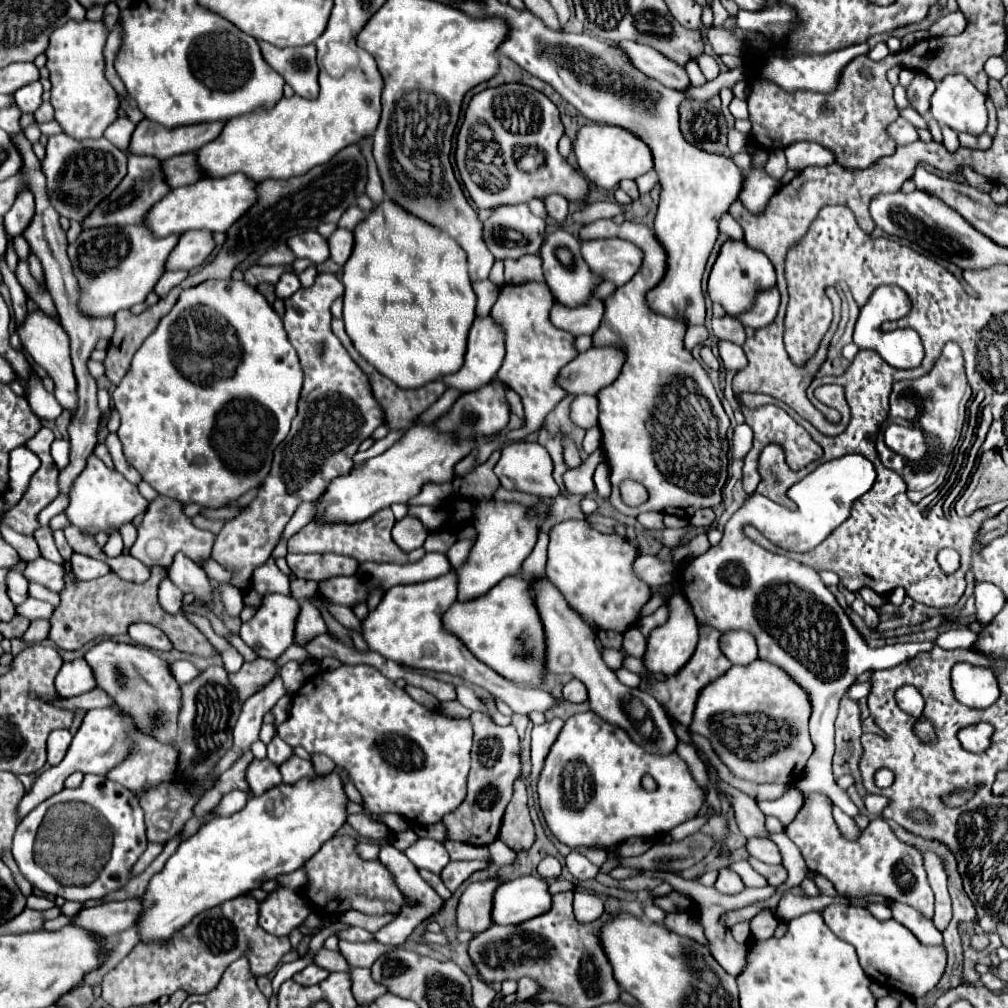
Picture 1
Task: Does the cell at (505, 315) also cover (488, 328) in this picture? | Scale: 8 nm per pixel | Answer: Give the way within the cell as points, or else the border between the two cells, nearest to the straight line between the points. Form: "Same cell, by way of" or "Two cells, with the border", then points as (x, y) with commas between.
Two cells, with the border (491, 313), (491, 316), (504, 328), (504, 345), (506, 349), (506, 354), (504, 355), (502, 366), (500, 367), (500, 370), (497, 372), (496, 377)

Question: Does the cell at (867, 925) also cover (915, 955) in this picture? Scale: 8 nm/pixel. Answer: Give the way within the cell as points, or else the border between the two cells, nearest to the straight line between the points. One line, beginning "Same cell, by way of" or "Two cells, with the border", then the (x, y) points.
Same cell, by way of (898, 938)

